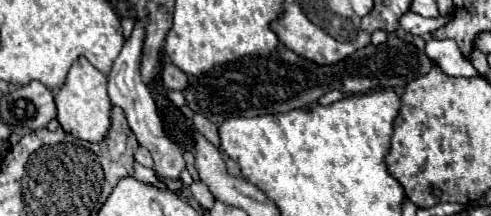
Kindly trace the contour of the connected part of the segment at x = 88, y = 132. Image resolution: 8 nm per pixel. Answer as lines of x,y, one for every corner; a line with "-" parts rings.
80,58
72,64
66,84
56,90
56,106
58,106
58,122
62,124
64,132
88,140
88,142
100,142
106,138
106,132
110,128
110,114
112,114
112,102
106,92
106,76
94,68
86,58

